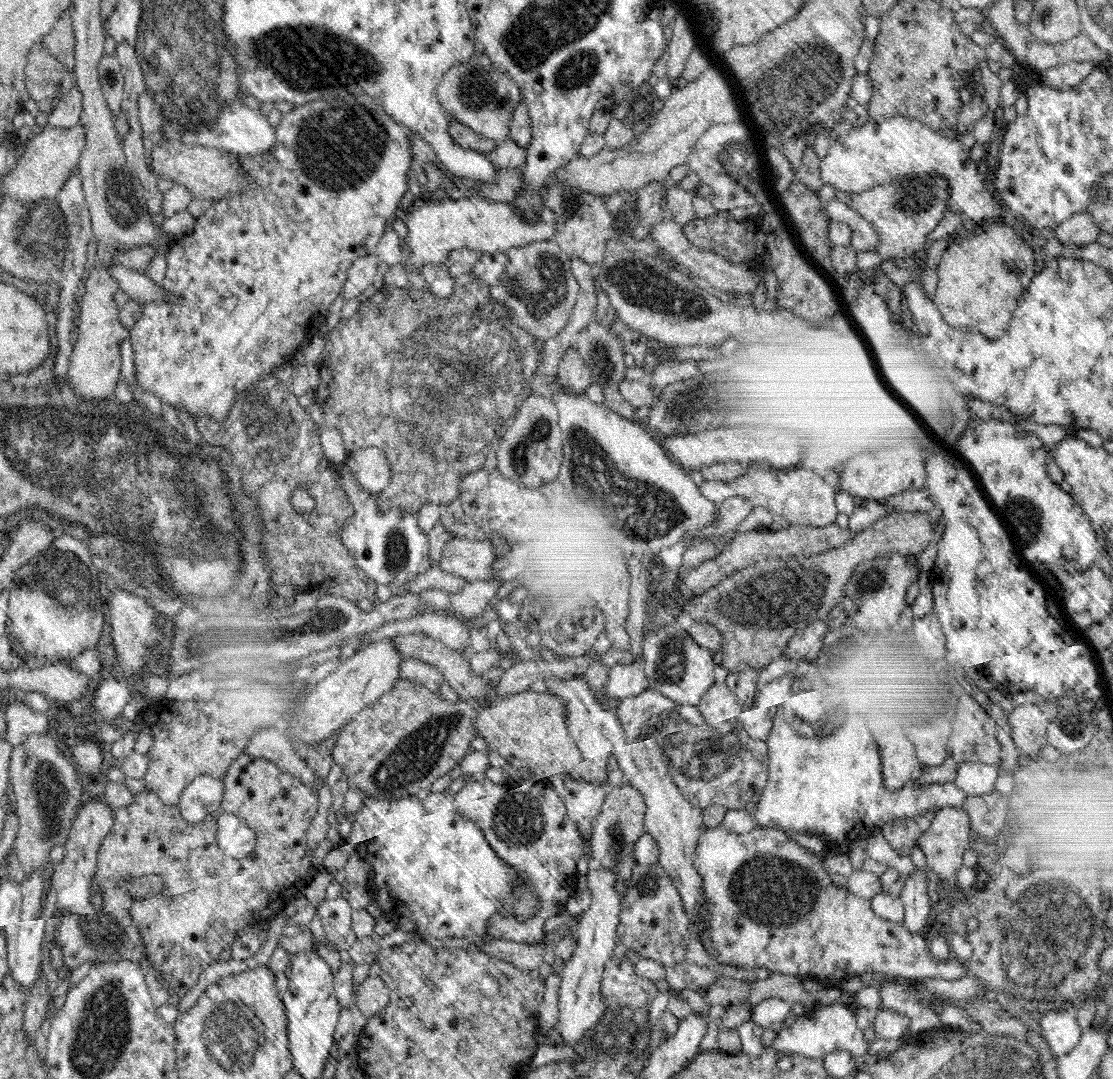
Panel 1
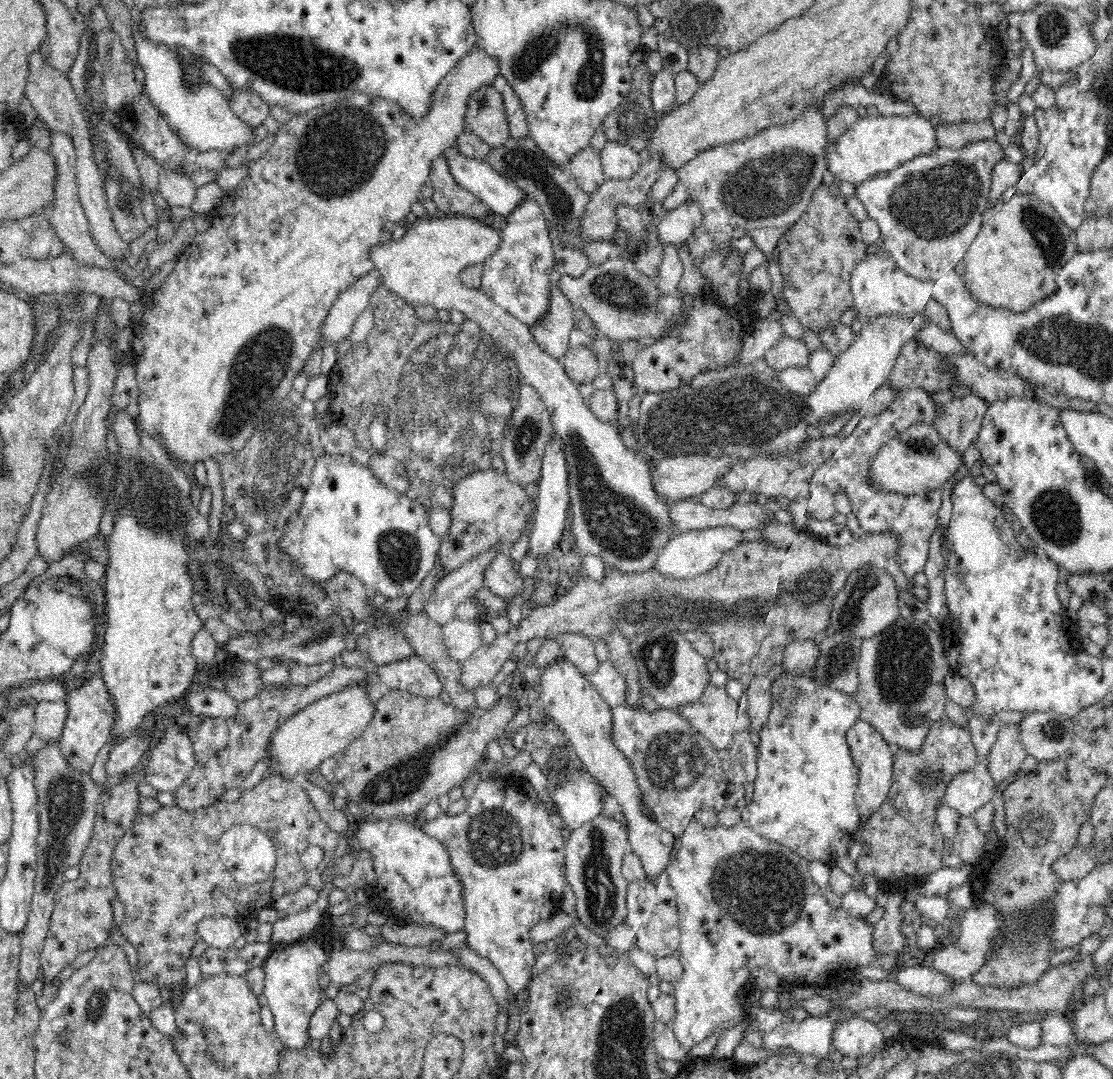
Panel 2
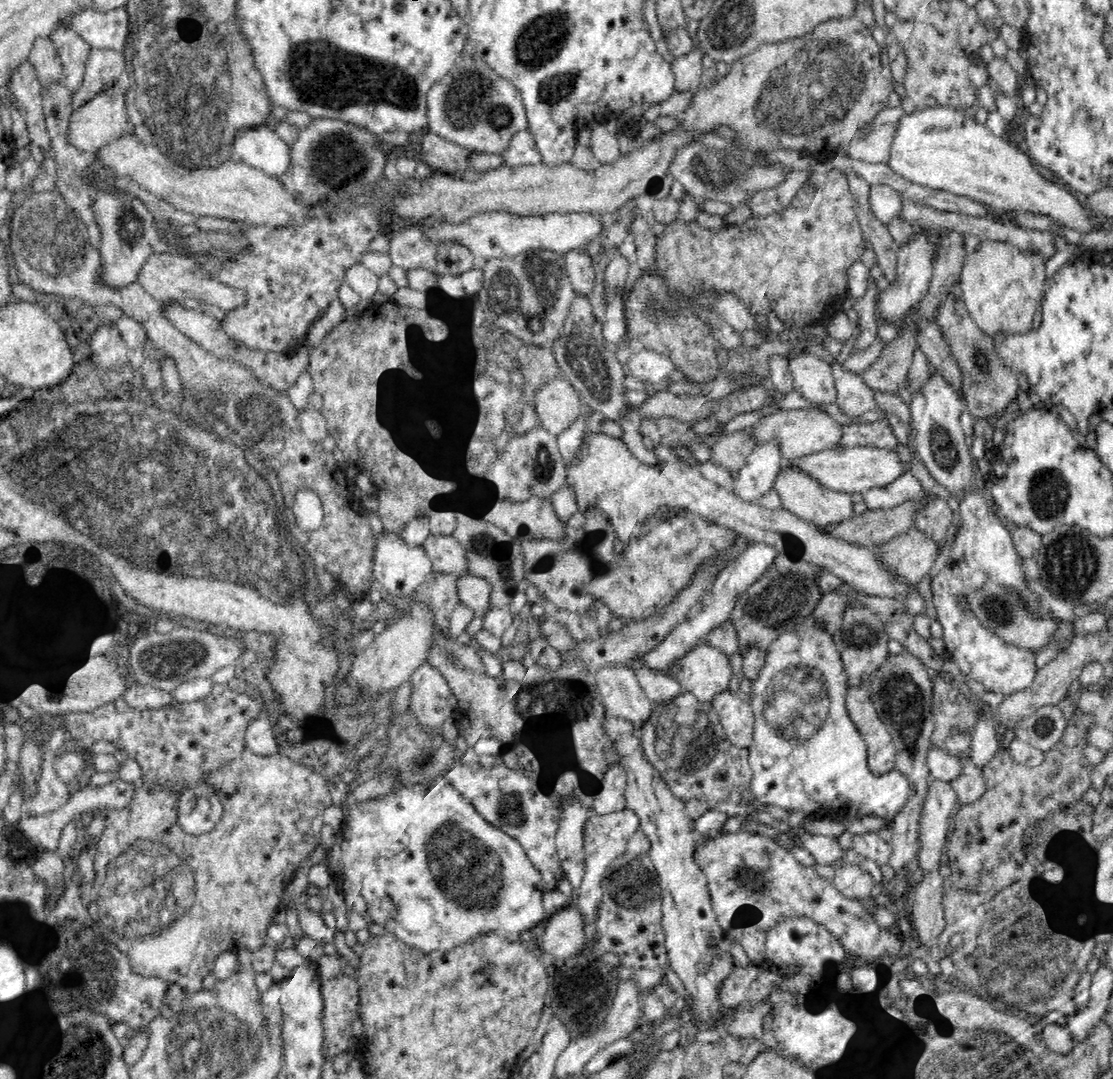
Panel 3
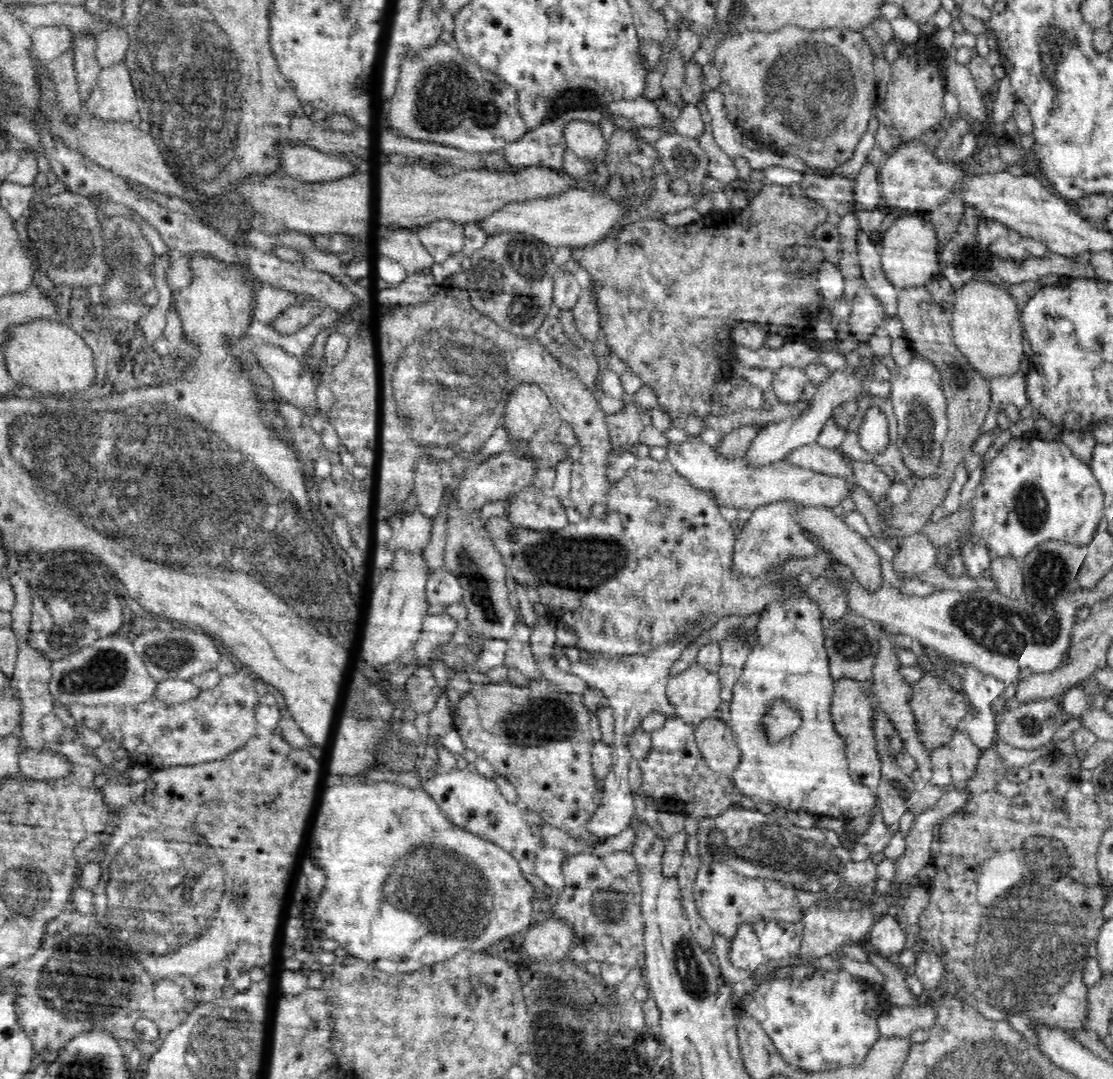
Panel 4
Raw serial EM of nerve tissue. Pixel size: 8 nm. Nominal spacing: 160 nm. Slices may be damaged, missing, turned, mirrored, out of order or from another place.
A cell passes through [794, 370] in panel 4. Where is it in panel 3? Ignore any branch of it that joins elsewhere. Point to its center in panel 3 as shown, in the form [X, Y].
[813, 378]

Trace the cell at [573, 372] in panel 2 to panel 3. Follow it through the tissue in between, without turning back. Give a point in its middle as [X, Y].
[557, 406]

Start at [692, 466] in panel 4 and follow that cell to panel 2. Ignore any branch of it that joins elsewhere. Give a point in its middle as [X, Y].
[918, 461]

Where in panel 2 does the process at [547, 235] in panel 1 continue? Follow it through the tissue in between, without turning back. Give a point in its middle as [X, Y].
[616, 515]

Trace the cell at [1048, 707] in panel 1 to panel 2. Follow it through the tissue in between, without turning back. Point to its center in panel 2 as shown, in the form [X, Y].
[1008, 754]

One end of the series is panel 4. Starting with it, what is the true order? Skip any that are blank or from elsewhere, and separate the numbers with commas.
4, 3, 1, 2

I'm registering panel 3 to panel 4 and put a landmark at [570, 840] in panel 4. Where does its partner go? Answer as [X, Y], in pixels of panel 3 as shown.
[590, 823]

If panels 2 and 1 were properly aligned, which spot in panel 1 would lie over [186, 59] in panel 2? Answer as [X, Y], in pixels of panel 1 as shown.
[185, 49]

